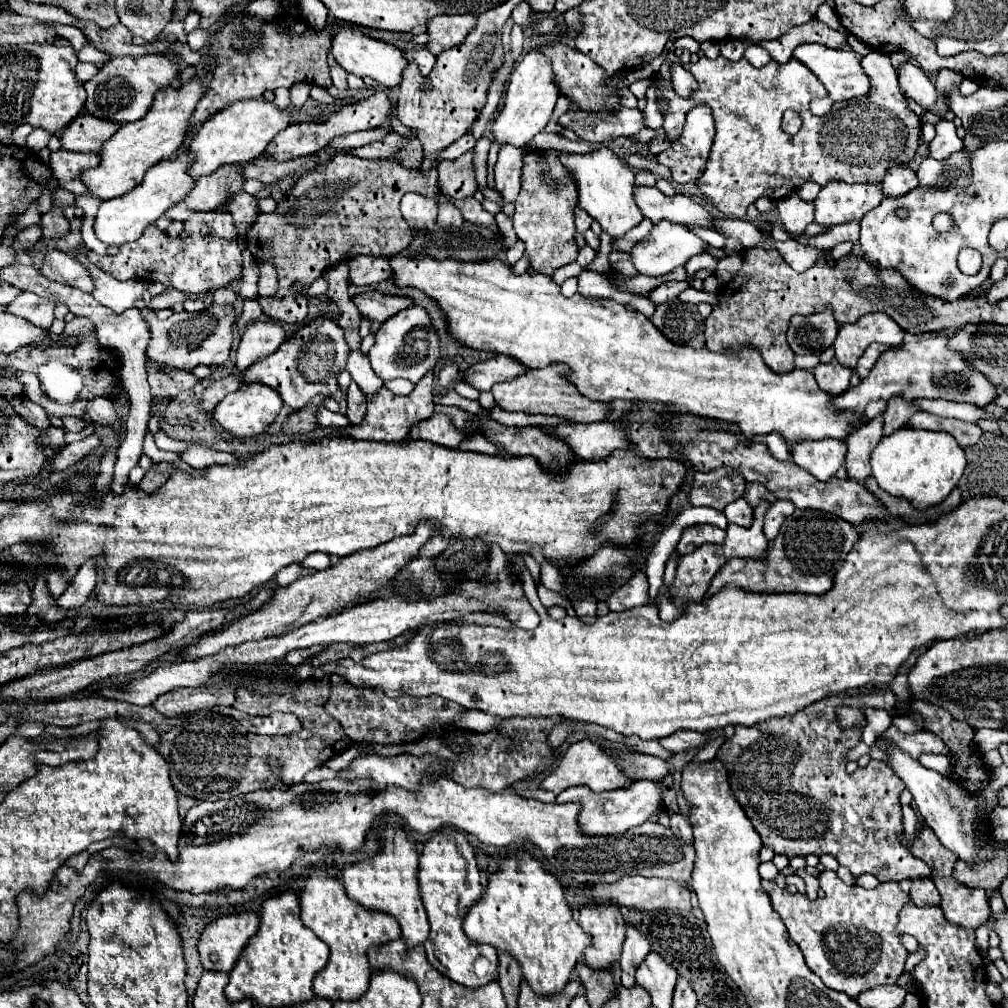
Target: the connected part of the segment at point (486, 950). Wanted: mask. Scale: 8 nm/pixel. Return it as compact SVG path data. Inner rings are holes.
M442 828L438 834L434 834L422 848L418 858L418 884L420 884L420 896L428 914L430 922L430 936L424 942L426 954L430 964L450 980L468 986L468 988L480 988L486 986L496 978L498 970L498 953L488 944L472 942L464 930L462 922L468 912L468 908L478 902L482 894L480 884L480 872L476 866L474 850L466 836L454 828Z

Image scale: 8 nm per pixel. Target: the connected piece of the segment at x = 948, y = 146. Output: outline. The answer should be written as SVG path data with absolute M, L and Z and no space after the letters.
M940 120L936 124L936 136L934 140L930 142L928 150L930 150L930 156L936 158L936 160L946 160L950 154L962 150L962 140L958 138L956 134L956 126L954 122L948 122L948 120Z

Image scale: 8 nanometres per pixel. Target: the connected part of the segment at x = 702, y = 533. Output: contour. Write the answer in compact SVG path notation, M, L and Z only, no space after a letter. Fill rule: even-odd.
M698 524L684 530L680 542L678 542L678 554L690 554L704 542L722 542L726 538L726 530L712 526L712 524Z

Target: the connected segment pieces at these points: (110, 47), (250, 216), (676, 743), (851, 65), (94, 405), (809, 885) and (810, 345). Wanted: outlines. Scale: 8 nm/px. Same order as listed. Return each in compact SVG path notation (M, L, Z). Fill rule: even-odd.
M76 22L76 28L80 28L88 40L90 46L96 50L110 54L110 56L144 56L144 54L158 54L158 52L168 52L170 44L166 40L162 42L148 42L148 44L134 44L132 34L124 30L122 24L112 26L108 30L98 28L94 22Z
M238 192L234 198L228 200L228 204L224 206L232 218L234 218L234 226L238 226L238 234L246 236L246 230L254 224L254 218L258 218L258 210L256 210L256 198L246 194L246 192Z
M678 730L674 734L670 734L670 738L660 738L658 742L662 744L662 748L666 748L668 752L676 754L688 748L696 748L696 746L704 746L708 740L708 734L694 734L690 730Z
M800 44L794 50L794 58L798 62L802 62L804 66L808 66L810 72L826 86L826 90L830 94L827 98L815 98L812 100L810 110L816 116L822 117L828 114L833 102L858 98L860 94L866 94L866 90L868 90L866 74L864 74L864 70L860 66L858 56L852 50L832 50L832 48L826 48L822 44Z
M92 398L86 404L86 414L98 424L112 424L118 420L118 406L114 406L108 398Z
M799 869L801 871L801 878L806 882L806 894L811 900L815 900L818 897L819 890L819 880L808 874L805 870Z
M824 310L810 316L794 316L786 338L794 354L822 354L834 344L836 334L838 324L832 312Z

